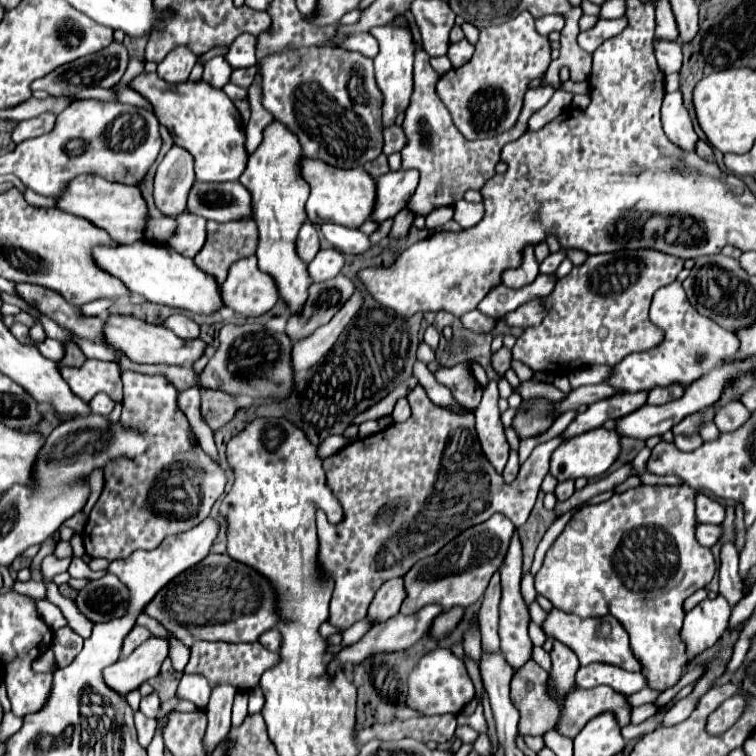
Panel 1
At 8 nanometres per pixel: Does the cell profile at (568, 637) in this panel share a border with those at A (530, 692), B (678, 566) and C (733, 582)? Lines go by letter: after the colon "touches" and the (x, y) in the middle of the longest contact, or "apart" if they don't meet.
A: apart
B: touches (615, 619)
C: apart

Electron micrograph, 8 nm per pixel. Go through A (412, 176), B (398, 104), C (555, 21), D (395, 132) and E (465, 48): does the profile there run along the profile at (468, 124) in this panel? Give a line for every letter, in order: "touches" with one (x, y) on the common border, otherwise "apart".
A: apart
B: apart
C: touches (538, 31)
D: apart
E: touches (468, 61)

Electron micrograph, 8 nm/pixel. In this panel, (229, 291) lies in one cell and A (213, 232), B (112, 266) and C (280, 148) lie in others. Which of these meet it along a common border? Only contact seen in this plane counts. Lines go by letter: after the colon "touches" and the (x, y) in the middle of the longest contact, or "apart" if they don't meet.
A: touches (234, 263)
B: touches (221, 296)
C: touches (269, 273)

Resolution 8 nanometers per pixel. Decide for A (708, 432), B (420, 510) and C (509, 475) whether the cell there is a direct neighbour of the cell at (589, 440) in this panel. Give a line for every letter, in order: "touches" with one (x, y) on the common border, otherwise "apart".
A: apart
B: touches (551, 454)
C: apart

